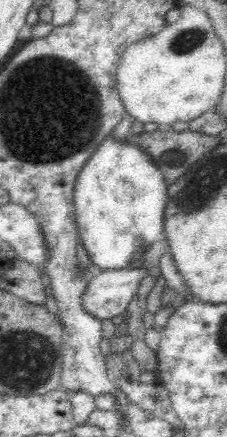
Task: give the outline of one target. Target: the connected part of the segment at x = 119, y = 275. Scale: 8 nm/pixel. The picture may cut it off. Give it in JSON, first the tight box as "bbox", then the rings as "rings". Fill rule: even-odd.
{"bbox":[84,267,150,322],"rings":[[[145,267],[95,272],[84,295],[84,305],[101,322],[123,315],[150,273]]]}

